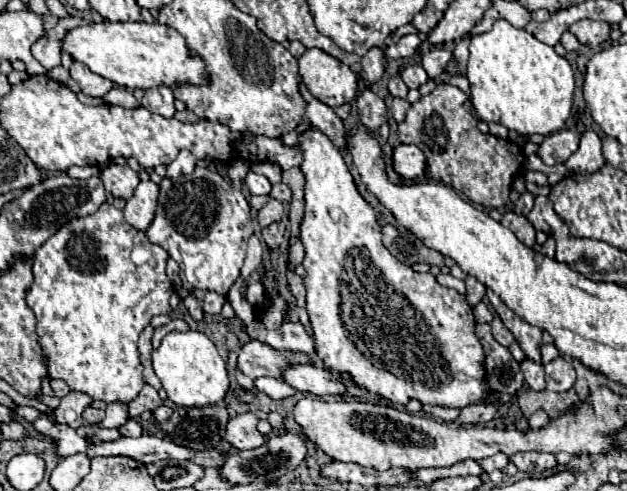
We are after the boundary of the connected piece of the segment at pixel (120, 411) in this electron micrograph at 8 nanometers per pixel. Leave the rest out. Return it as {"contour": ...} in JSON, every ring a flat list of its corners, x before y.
{"contour":[[109,405,105,413,107,417,101,421,103,427,119,427,123,421,127,421,127,405]]}

